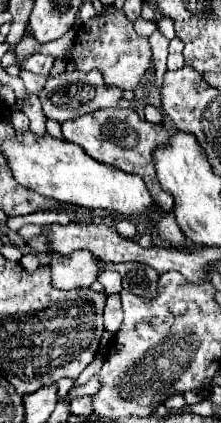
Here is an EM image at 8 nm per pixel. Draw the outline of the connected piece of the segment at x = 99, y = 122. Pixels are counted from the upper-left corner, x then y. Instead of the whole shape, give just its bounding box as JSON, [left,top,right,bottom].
[62,108,174,212]

